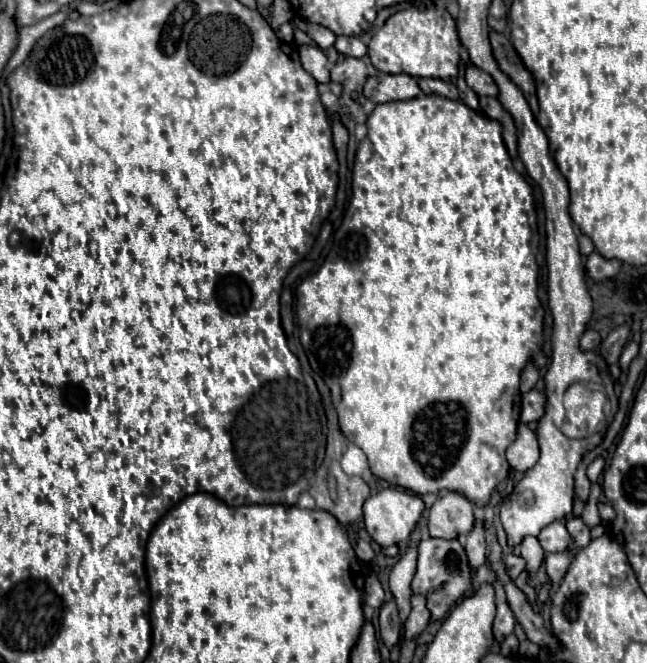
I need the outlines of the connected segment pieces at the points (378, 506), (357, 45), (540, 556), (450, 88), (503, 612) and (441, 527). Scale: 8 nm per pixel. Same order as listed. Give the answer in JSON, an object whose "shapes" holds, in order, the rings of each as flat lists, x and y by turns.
{"shapes":[[[389,487,371,495,365,503,363,503,363,521,365,521,365,529,369,533,369,537,379,543,381,547,389,547,393,543,401,543,407,541,413,527,417,525,417,519,423,511,425,503,417,497,411,495,406,490,398,487]],[[339,35,333,47,335,47,339,53,349,55,349,57,365,57,365,55,367,55,367,45,365,45,365,41,361,41,359,37,353,37,353,35]],[[525,537,519,547,519,553,525,559,525,571,529,573,529,577,535,577,545,559,543,547,539,545,539,541,535,537]],[[419,79,423,93,437,93,447,99,459,99,459,91,453,83,447,83,443,79]],[[499,589,497,591,497,613,495,613,495,621,493,621,493,635,495,639,501,643,503,637,511,635,515,627,515,617,509,609,509,603,505,599,505,593]],[[447,493,439,497,429,511,429,535,441,539,463,539,473,527,471,503,457,495]]]}

